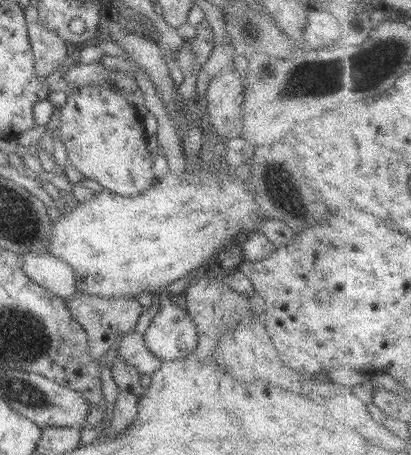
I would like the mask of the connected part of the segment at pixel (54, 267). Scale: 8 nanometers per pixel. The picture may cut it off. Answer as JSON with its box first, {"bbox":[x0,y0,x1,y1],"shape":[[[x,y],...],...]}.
{"bbox":[18,253,76,299],"shape":[[[34,253],[18,254],[24,274],[32,281],[51,291],[54,295],[66,299],[76,292],[74,270],[60,258],[52,255]]]}

